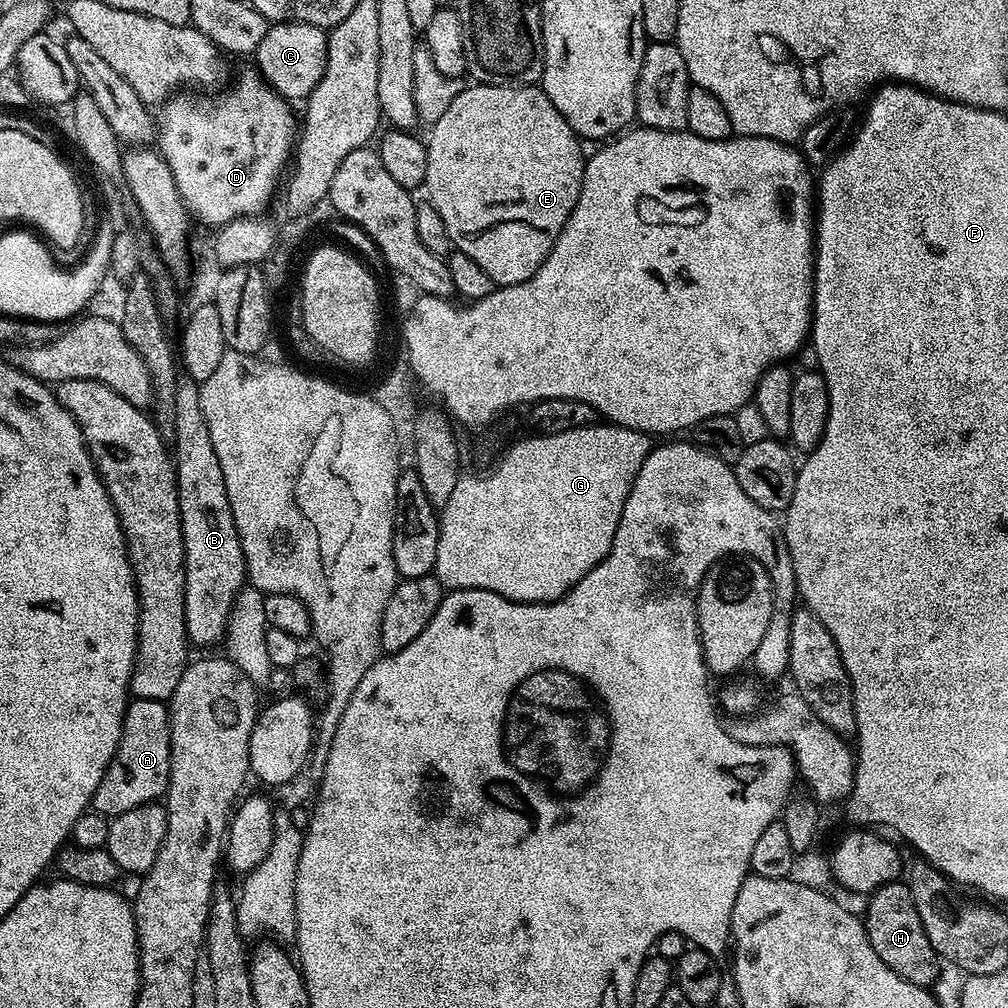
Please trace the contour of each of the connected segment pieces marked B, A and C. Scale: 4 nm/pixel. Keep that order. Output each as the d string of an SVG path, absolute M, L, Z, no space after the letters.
M180 382L176 386L176 406L172 410L170 431L176 439L174 463L180 525L184 535L184 613L189 641L196 644L216 644L225 639L228 620L240 589L245 587L248 570L244 561L238 526L234 526L234 514L230 510L230 498L226 494L226 478L222 478L222 466L210 442L210 426L206 426L206 414L200 409L200 389L195 383Z
M133 699L124 712L124 730L114 758L94 794L91 807L105 818L121 816L143 804L159 801L170 782L172 743L170 742L170 708L163 700Z
M272 24L254 53L255 67L273 92L289 102L307 101L326 70L328 32L309 24Z

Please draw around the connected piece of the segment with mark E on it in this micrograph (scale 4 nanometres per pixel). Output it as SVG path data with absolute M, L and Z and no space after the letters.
M475 82L464 87L458 94L458 98L454 98L454 102L450 102L450 106L446 106L446 114L442 114L442 118L438 118L438 122L431 124L429 132L432 133L426 136L428 157L426 158L424 188L426 193L428 192L427 199L434 206L434 210L438 210L438 214L442 214L442 222L445 224L447 232L450 233L453 249L466 254L469 258L474 258L474 262L478 262L478 266L482 266L482 270L486 270L486 274L490 274L493 285L503 286L526 282L526 278L530 278L538 270L538 266L542 266L542 262L546 262L558 234L562 234L562 230L578 202L586 163L586 152L580 149L581 137L577 136L576 131L568 125L566 118L562 118L562 114L556 109L554 102L550 102L543 87L477 84Z

